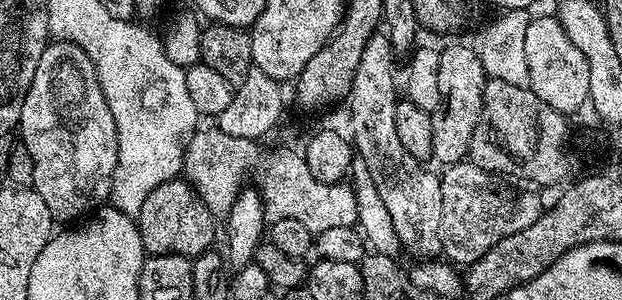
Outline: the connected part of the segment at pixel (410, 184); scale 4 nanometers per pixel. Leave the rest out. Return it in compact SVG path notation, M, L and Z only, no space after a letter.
M376 31L371 38L365 43L365 49L361 51L361 63L357 63L357 71L353 75L353 83L351 84L351 92L349 94L349 102L351 101L351 133L349 132L350 140L353 142L354 152L357 157L365 161L369 169L370 175L373 177L377 192L381 195L382 202L385 203L386 210L389 211L390 218L393 219L394 230L397 231L397 237L404 250L409 251L415 256L415 259L435 259L442 254L441 243L441 183L440 174L438 172L430 173L427 170L428 166L424 162L413 159L413 155L409 155L409 151L405 151L405 147L401 143L401 139L397 136L396 130L396 116L394 114L395 104L397 102L397 95L395 95L395 60L397 54L391 47L391 41L386 35L386 32Z

